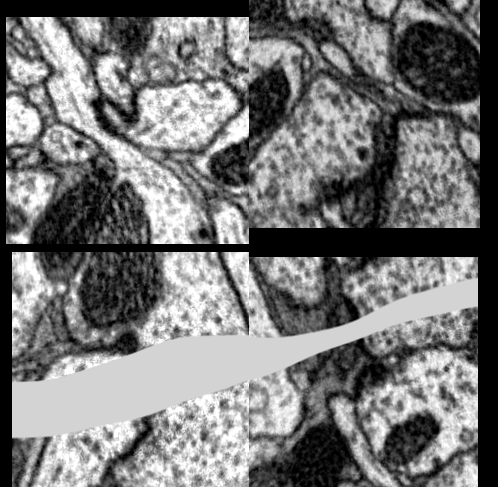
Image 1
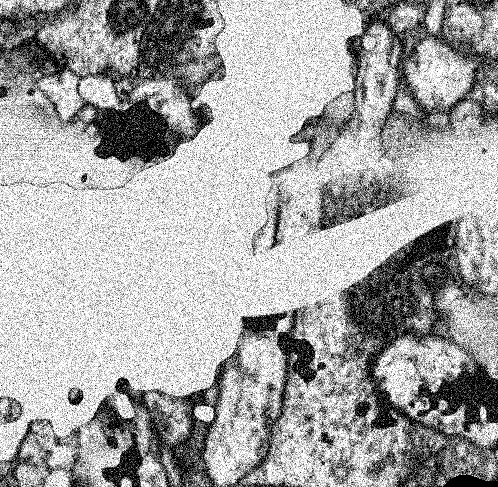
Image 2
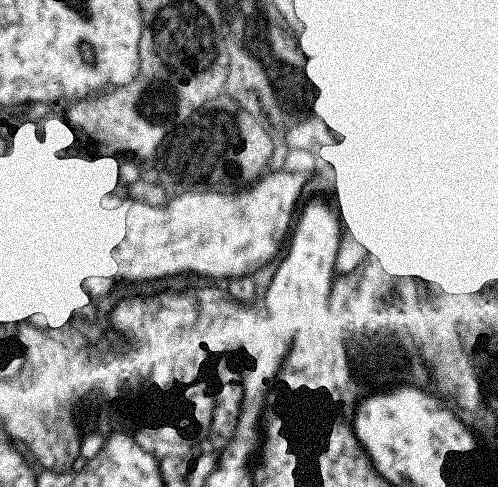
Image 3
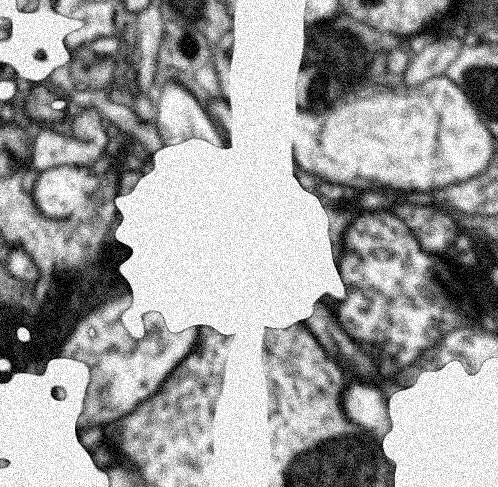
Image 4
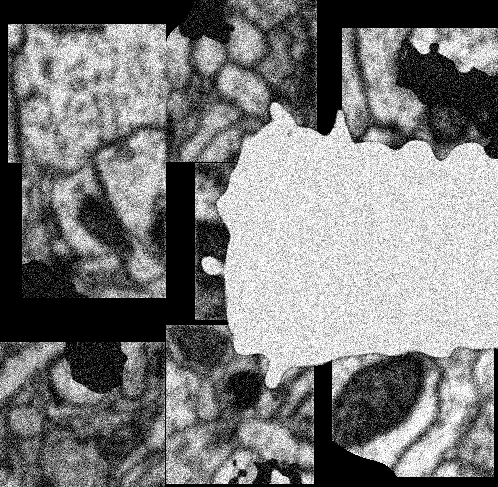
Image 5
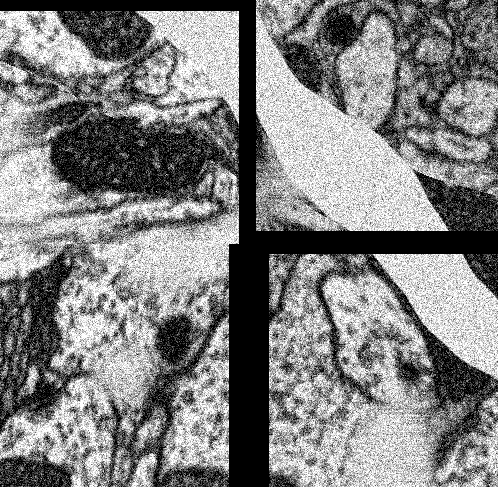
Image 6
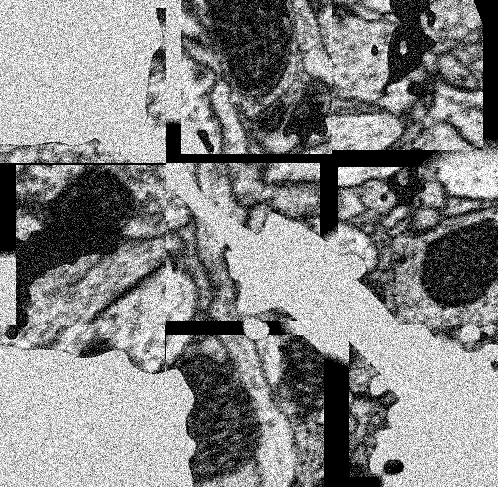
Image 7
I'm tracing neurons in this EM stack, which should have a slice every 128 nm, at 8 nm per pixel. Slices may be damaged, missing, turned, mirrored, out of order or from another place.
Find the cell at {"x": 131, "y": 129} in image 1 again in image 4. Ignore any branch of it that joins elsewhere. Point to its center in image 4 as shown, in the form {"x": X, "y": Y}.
{"x": 413, "y": 138}

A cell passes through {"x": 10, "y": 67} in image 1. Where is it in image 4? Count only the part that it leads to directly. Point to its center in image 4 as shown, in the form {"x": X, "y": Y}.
{"x": 88, "y": 125}

